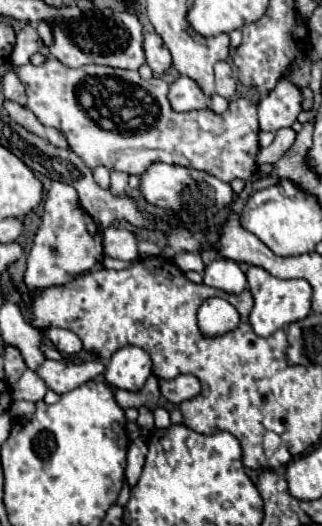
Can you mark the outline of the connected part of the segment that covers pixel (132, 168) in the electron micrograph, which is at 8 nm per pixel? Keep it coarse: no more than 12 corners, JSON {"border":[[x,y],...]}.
{"border":[[17,67],[91,171],[255,173],[257,105],[177,113],[139,71]]}

